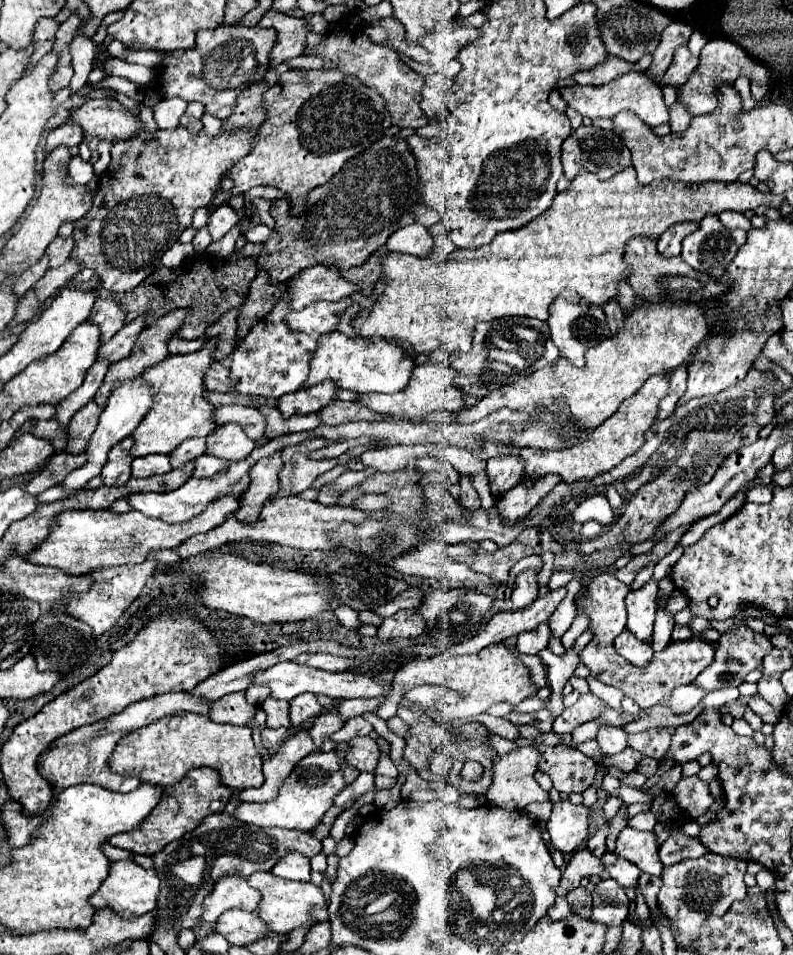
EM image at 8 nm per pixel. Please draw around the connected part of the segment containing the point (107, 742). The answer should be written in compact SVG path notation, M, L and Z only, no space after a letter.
M105 717L97 723L91 723L91 725L83 725L79 729L73 729L71 733L55 739L47 751L39 757L39 763L37 763L37 769L39 773L53 785L55 791L63 791L71 785L79 785L79 783L95 783L95 785L101 785L105 789L113 789L113 791L121 791L121 793L129 793L133 789L137 789L143 781L141 777L135 777L135 775L121 775L121 773L115 773L111 771L111 755L117 747L117 743L121 741L121 737L125 733L121 731L107 731L107 723L111 721L113 717Z

